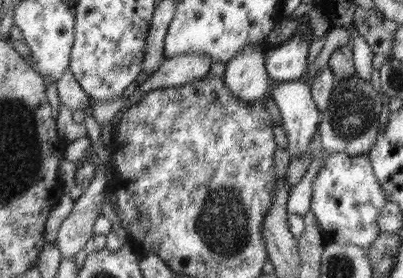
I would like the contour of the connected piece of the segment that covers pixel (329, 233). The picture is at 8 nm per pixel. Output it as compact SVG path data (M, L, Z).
M320 150L323 157L323 168L317 172L311 194L311 209L319 228L324 232L324 242L337 241L346 245L357 245L368 250L368 246L379 237L377 217L387 200L374 173L369 154L350 155L341 152Z

